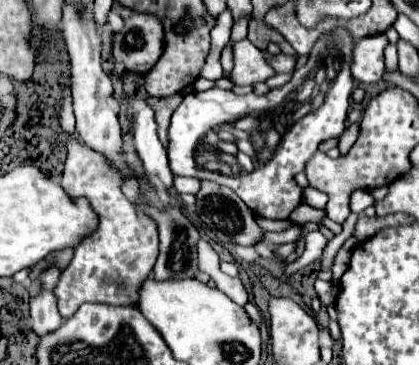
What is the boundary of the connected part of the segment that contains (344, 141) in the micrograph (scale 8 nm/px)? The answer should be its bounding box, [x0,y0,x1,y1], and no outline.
[339,123,359,155]

